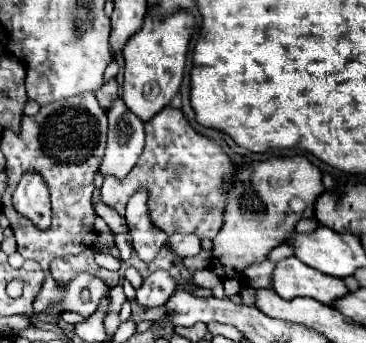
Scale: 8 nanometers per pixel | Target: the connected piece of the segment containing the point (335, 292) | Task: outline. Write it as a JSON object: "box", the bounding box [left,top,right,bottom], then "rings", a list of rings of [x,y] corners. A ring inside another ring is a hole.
{"box":[273,256,347,304],"rings":[[[289,256],[281,262],[277,262],[273,270],[273,288],[283,298],[295,298],[295,296],[309,296],[323,304],[333,304],[333,300],[341,298],[347,292],[347,286],[343,280],[325,276],[297,260],[295,256]]]}

